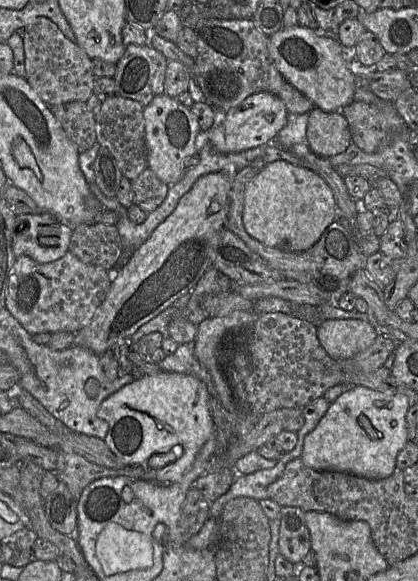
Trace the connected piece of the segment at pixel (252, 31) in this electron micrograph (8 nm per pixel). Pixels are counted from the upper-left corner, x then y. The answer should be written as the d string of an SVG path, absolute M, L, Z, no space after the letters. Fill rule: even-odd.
M208 19L194 29L197 35L197 57L193 79L203 99L217 112L238 106L248 96L269 92L284 103L288 113L308 114L312 102L287 82L269 55L269 37L257 29L251 19Z

